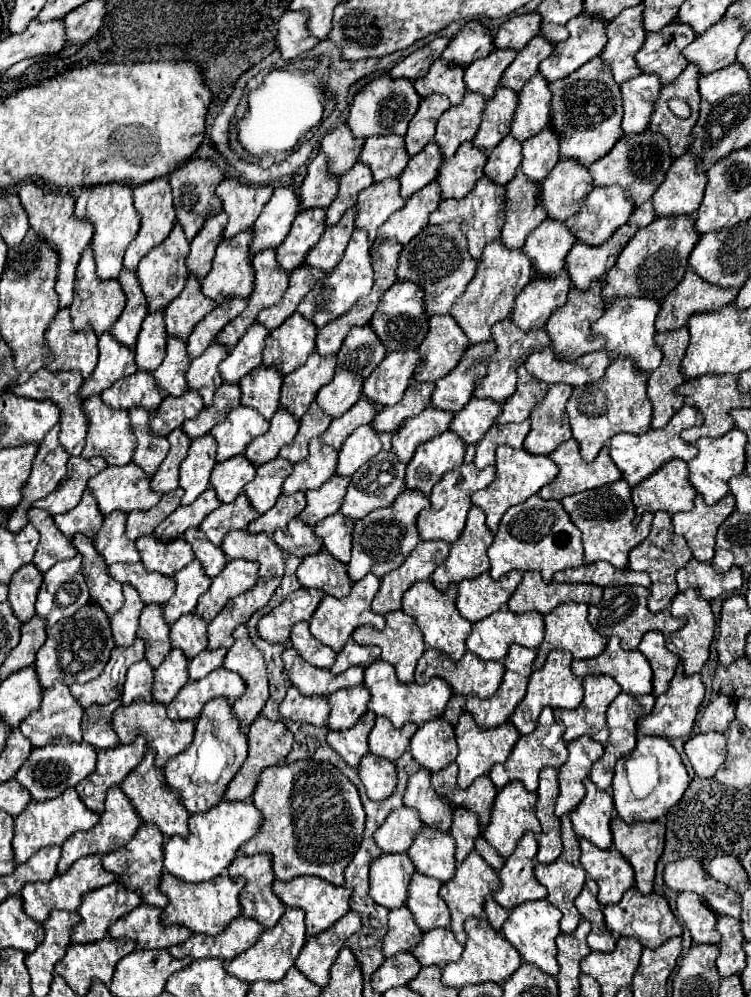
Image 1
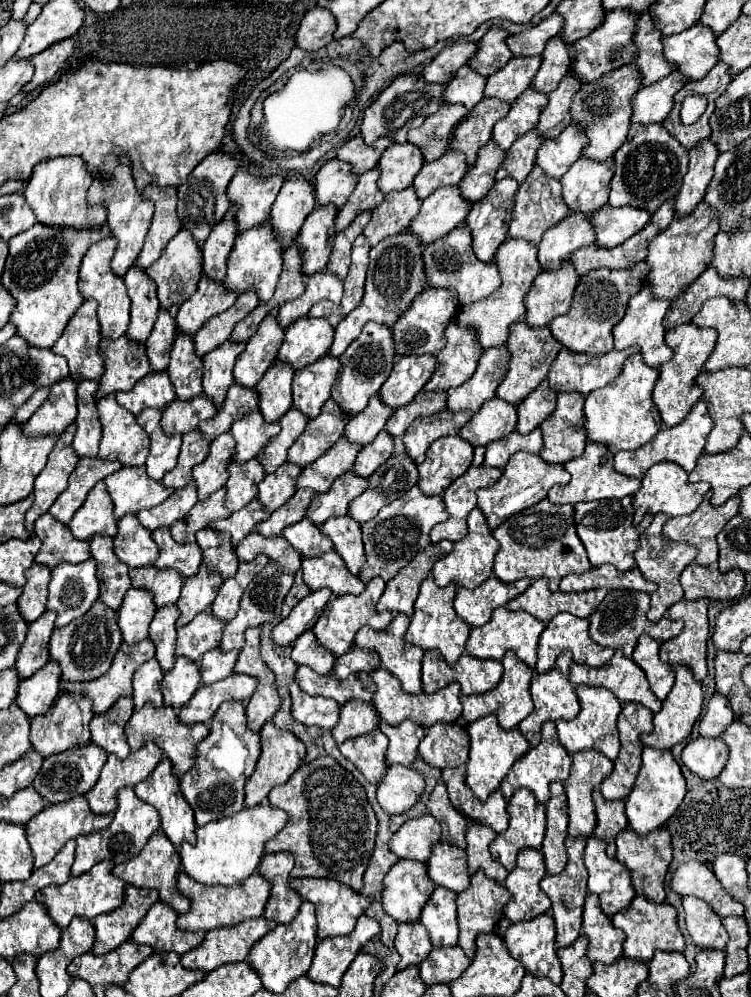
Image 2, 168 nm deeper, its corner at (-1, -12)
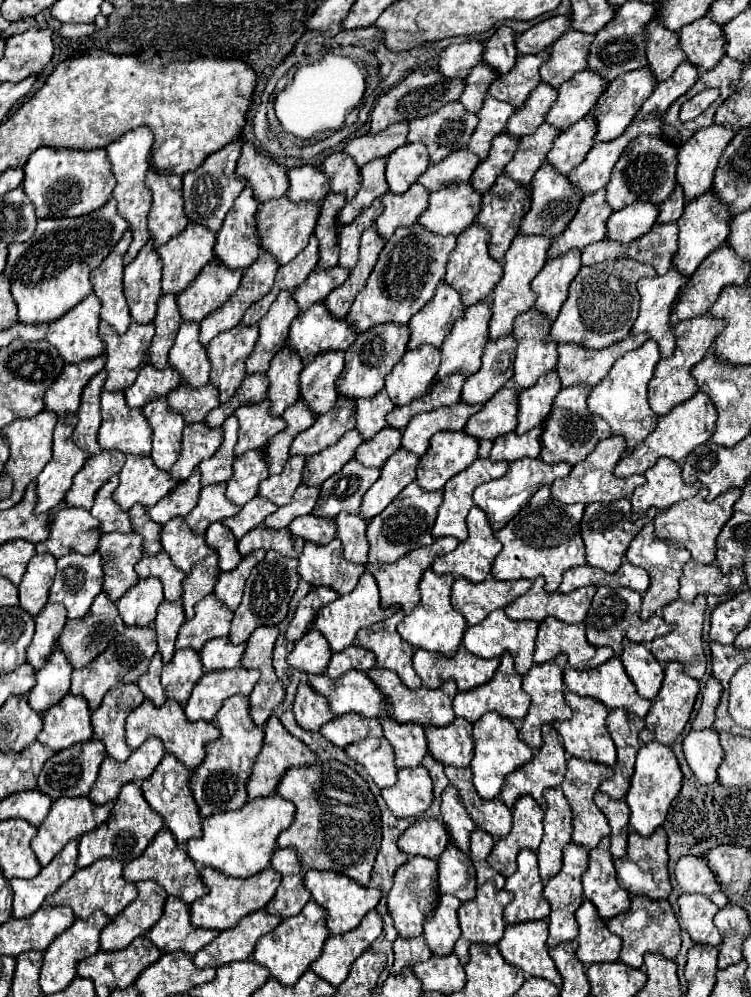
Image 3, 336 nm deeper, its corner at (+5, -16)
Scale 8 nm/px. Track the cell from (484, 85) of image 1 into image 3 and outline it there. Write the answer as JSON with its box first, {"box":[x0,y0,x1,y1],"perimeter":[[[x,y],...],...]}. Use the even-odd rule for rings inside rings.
{"box":[489,50,551,108],"perimeter":[[[541,50],[537,54],[521,54],[515,68],[491,84],[489,96],[509,102],[515,108],[521,108],[527,102],[529,94],[535,90],[535,86],[541,82],[539,68],[549,60],[549,54],[551,50]]]}

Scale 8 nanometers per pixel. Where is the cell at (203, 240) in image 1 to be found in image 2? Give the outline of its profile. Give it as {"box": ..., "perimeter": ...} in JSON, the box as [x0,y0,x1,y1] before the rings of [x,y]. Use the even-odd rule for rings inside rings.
{"box":[201,208,237,282],"perimeter":[[[229,208],[227,216],[221,220],[219,226],[213,228],[209,238],[205,240],[201,252],[203,252],[203,274],[209,280],[221,282],[227,272],[227,256],[233,248],[233,242],[237,238],[237,228],[233,222],[235,208]]]}

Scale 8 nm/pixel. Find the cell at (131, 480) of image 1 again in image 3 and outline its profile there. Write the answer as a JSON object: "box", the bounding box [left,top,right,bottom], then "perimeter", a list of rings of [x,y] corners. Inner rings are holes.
{"box":[113,456,177,510],"perimeter":[[[127,456],[127,462],[119,474],[119,486],[113,492],[115,502],[129,510],[133,504],[155,506],[163,496],[167,496],[177,480],[167,470],[155,466],[151,456]]]}

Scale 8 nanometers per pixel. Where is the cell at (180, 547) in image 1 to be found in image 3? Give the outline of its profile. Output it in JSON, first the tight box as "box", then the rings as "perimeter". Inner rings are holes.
{"box":[161,518,213,574],"perimeter":[[[185,518],[169,520],[169,524],[163,526],[161,542],[163,550],[171,556],[173,564],[187,574],[191,572],[191,566],[197,560],[203,560],[207,554],[213,554],[213,548],[209,548],[205,542],[205,536],[193,534],[187,528]]]}

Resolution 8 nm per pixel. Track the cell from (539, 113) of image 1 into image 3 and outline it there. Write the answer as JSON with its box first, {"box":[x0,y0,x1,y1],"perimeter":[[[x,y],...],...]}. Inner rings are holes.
{"box":[547,68,609,130],"perimeter":[[[591,68],[577,72],[569,82],[559,86],[559,96],[547,114],[547,122],[559,130],[567,130],[577,120],[593,112],[599,96],[607,90],[609,80]]]}

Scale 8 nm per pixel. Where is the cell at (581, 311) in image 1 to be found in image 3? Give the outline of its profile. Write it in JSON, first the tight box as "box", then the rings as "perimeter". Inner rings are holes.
{"box":[551,258,655,348],"perimeter":[[[631,258],[583,266],[569,288],[569,298],[551,326],[551,340],[557,344],[585,344],[587,348],[605,348],[617,340],[625,340],[639,314],[639,292],[635,284],[639,278],[655,274],[651,264],[635,262]]]}

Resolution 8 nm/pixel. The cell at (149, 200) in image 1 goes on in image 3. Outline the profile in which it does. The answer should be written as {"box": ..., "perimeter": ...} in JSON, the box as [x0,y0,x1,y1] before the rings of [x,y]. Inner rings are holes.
{"box":[145,170,189,246],"perimeter":[[[149,170],[145,184],[153,194],[153,206],[149,212],[149,232],[155,244],[161,246],[175,238],[189,224],[189,218],[183,212],[181,176]]]}

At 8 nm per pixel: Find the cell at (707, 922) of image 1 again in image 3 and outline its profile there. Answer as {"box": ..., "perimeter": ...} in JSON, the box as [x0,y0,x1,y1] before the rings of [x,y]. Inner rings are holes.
{"box":[679,894,721,944],"perimeter":[[[681,894],[679,896],[681,920],[685,924],[687,934],[695,944],[721,944],[721,934],[713,924],[713,916],[717,914],[717,906],[701,894]]]}

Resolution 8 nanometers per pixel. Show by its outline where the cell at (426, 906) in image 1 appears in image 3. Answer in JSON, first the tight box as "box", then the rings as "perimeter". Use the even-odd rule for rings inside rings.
{"box":[423,894,461,956],"perimeter":[[[441,894],[439,904],[429,922],[425,922],[423,936],[435,956],[453,954],[453,946],[461,936],[461,928],[457,922],[457,908],[461,902],[455,896]]]}

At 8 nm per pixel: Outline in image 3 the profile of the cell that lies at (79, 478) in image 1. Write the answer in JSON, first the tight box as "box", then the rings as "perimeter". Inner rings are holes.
{"box":[65,450,125,510],"perimeter":[[[103,450],[97,456],[91,456],[83,470],[77,472],[71,490],[65,496],[65,502],[69,506],[81,506],[85,510],[91,510],[97,490],[113,476],[119,474],[125,464],[125,454],[117,450]]]}

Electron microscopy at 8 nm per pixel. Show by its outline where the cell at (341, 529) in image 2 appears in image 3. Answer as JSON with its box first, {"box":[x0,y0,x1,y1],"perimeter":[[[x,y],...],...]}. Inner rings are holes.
{"box":[337,512,369,564],"perimeter":[[[341,512],[337,518],[337,538],[343,542],[345,558],[357,564],[365,564],[369,558],[369,540],[365,536],[367,532],[367,520],[363,520],[357,514]]]}

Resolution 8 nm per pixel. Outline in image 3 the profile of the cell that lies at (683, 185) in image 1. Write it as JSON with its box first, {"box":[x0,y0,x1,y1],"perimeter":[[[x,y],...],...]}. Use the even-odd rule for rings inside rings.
{"box":[677,124,735,202],"perimeter":[[[711,124],[707,128],[697,130],[683,146],[679,146],[679,168],[677,168],[677,182],[683,186],[685,190],[685,198],[687,202],[701,196],[705,190],[709,190],[709,186],[713,184],[713,176],[715,170],[719,166],[719,158],[725,150],[725,146],[733,140],[735,132],[733,128],[727,128],[723,124]]]}

